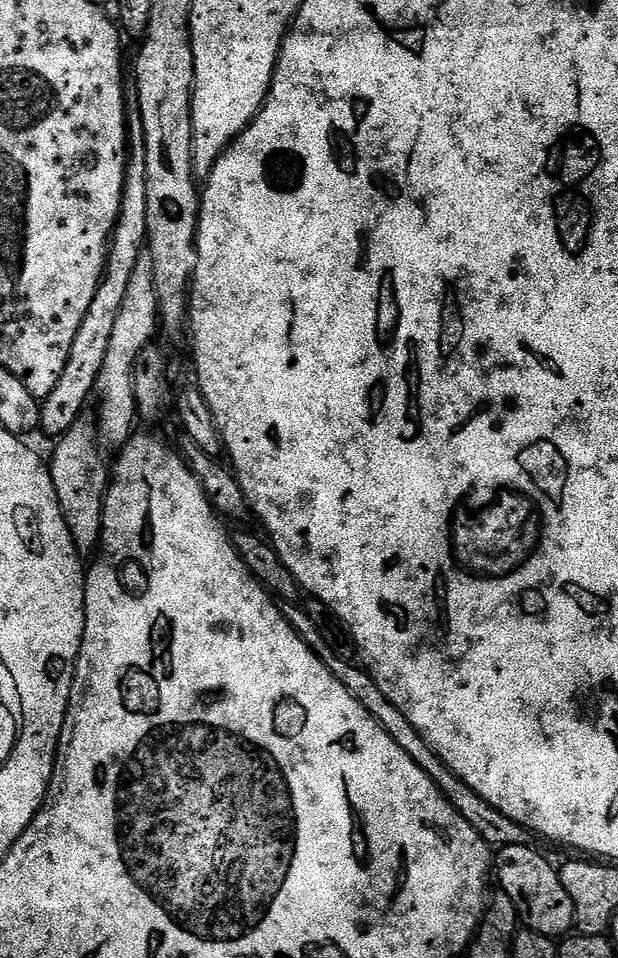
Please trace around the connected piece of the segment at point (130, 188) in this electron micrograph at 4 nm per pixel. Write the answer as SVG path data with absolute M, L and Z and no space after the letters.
M133 143L130 148L130 159L126 164L124 174L124 193L120 203L120 217L116 220L116 227L112 229L112 239L108 246L108 258L104 265L104 279L100 281L98 290L94 294L94 302L90 304L90 310L74 338L74 346L68 355L68 365L62 373L60 380L52 393L40 404L40 426L39 431L45 432L51 438L59 438L67 434L70 426L79 420L85 411L84 403L88 400L88 395L93 395L96 379L102 370L102 362L106 362L106 352L110 347L110 338L114 335L114 326L118 323L118 310L122 302L126 299L127 287L130 286L132 276L137 275L140 264L140 251L145 251L149 243L148 235L148 170L147 158L145 156L145 146L143 143Z

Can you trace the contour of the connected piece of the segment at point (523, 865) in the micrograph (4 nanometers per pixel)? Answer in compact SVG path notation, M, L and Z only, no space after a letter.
M529 843L522 844L508 844L503 845L498 852L496 858L496 875L500 880L500 884L505 892L505 897L512 900L516 906L519 915L526 916L529 924L527 924L533 931L536 931L541 936L550 936L553 938L560 938L560 935L569 935L574 922L577 923L578 911L576 908L576 901L565 888L559 874L559 869L540 852L530 847Z

